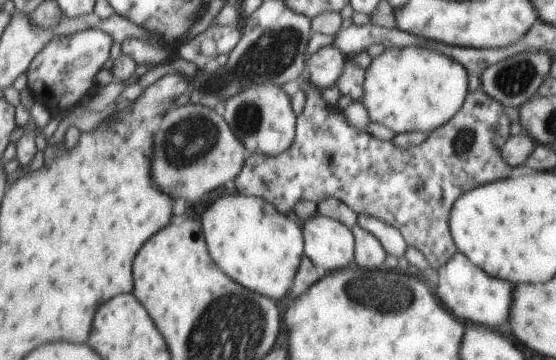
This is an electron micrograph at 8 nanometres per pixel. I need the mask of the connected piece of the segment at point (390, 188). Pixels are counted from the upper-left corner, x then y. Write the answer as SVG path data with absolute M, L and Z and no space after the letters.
M319 88L306 91L306 103L298 115L296 141L287 151L274 156L250 154L244 173L237 179L238 193L263 198L275 206L280 213L291 212L300 200L318 204L328 197L334 197L357 215L370 215L386 222L400 232L408 246L423 253L427 272L431 274L444 265L456 252L455 240L451 236L450 211L452 204L471 189L484 183L506 179L510 165L503 159L503 145L508 139L508 117L502 113L502 105L488 97L478 88L468 92L462 107L446 122L427 134L426 139L413 148L400 149L392 140L380 141L370 137L366 131L346 123L340 109L334 109L322 99Z

